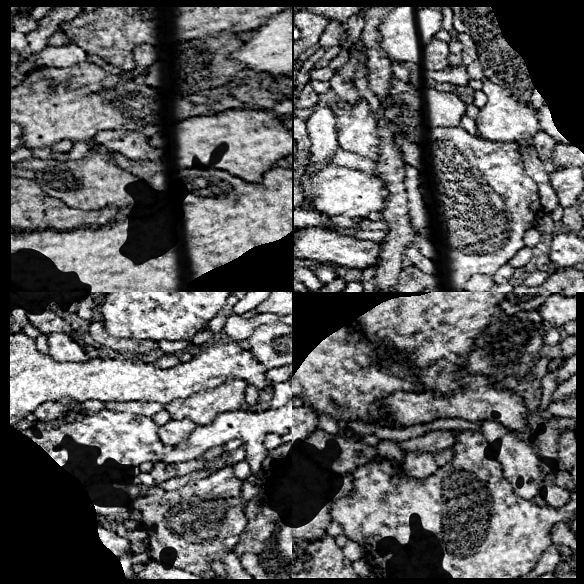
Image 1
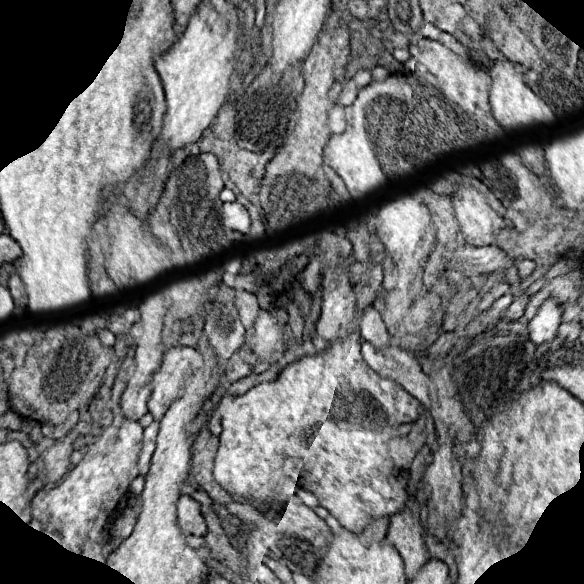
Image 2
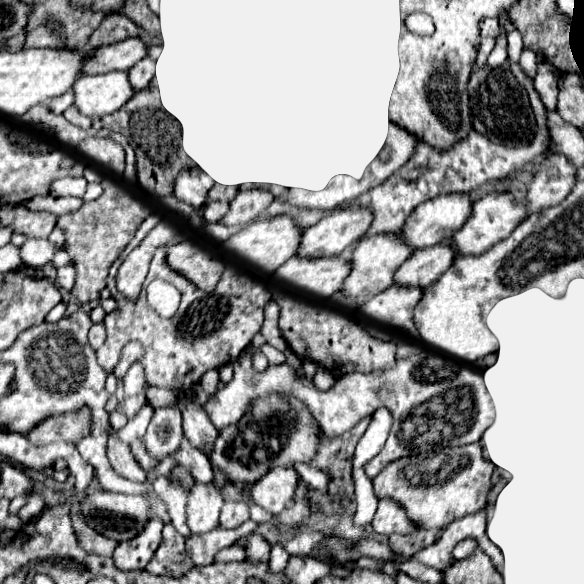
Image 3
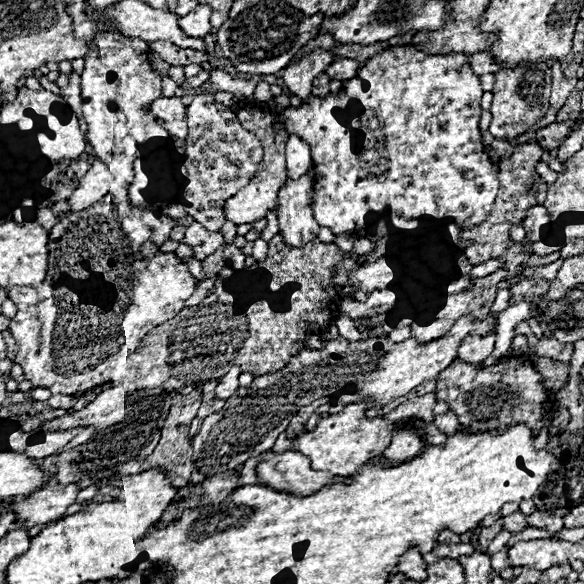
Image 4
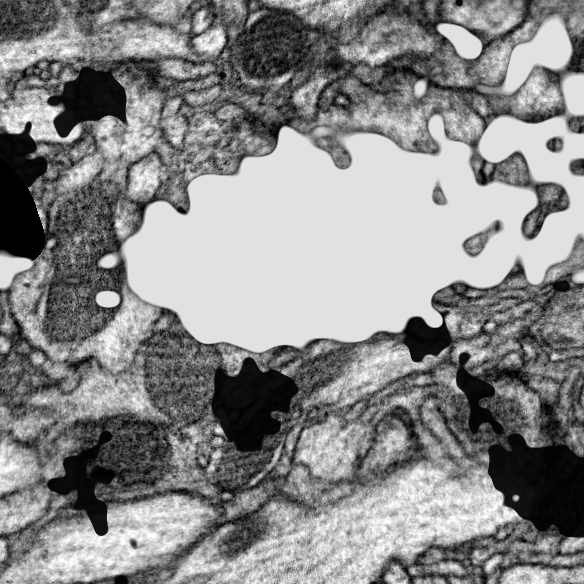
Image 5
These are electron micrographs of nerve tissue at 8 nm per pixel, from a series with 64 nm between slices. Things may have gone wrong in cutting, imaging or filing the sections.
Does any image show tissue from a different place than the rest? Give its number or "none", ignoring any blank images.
3

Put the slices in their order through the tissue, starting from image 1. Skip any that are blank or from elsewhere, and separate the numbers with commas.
1, 2, 5, 4

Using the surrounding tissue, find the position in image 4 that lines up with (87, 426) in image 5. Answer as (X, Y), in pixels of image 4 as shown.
(97, 441)

